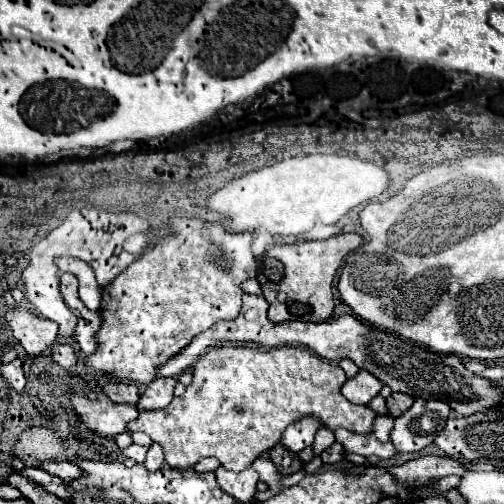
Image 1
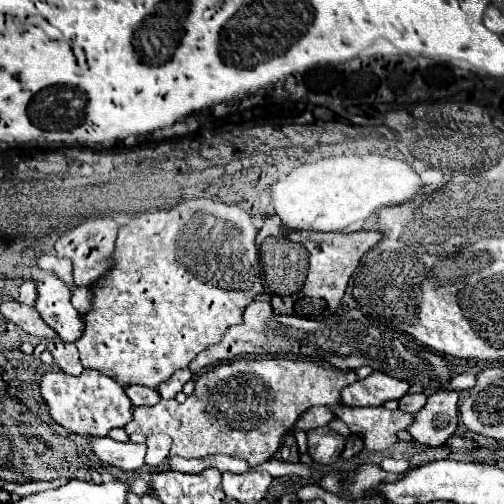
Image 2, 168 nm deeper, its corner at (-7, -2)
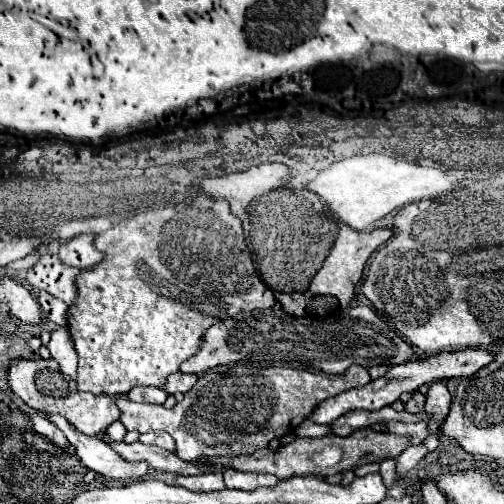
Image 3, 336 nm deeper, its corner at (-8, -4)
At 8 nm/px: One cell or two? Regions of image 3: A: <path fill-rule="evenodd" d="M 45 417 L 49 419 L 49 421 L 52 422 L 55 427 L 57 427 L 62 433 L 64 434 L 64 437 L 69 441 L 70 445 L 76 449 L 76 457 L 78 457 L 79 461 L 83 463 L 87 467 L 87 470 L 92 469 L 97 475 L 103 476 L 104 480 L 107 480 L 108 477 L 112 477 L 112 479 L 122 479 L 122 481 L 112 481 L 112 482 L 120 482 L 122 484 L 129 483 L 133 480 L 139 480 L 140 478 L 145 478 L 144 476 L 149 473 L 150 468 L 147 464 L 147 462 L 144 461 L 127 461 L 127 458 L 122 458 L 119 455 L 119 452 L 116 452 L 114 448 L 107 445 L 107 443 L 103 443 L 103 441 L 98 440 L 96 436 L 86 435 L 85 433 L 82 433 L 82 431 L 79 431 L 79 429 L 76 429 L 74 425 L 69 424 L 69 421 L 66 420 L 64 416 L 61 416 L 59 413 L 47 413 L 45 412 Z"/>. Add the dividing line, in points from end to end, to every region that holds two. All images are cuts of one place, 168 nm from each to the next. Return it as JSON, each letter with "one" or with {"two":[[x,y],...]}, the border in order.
{"A":"one"}

